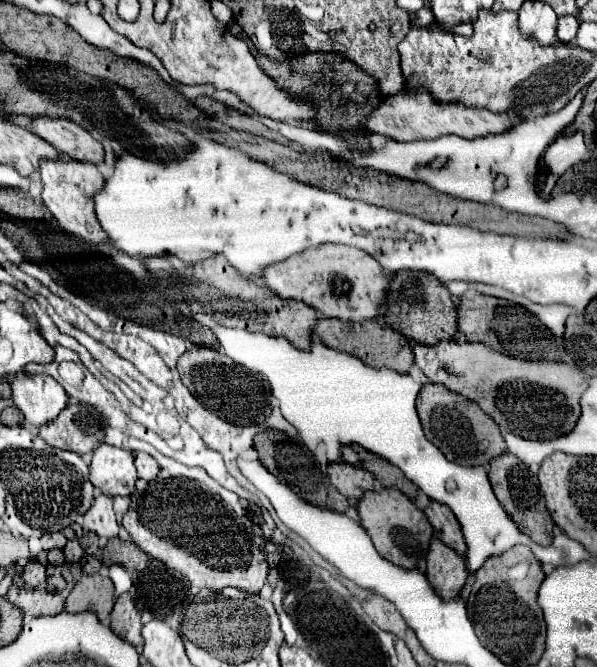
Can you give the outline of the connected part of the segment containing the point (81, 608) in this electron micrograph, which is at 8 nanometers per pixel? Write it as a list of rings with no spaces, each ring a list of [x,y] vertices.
[[[84,574],[72,588],[66,600],[66,612],[94,612],[100,620],[106,620],[114,608],[114,586],[106,574]]]

